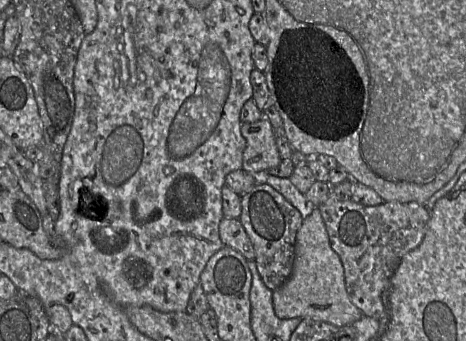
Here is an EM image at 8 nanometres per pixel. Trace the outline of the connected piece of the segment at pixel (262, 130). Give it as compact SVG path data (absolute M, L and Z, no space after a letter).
M267 117L256 122L241 122L240 131L245 138L242 169L253 176L264 176L269 169L280 164L273 128Z

